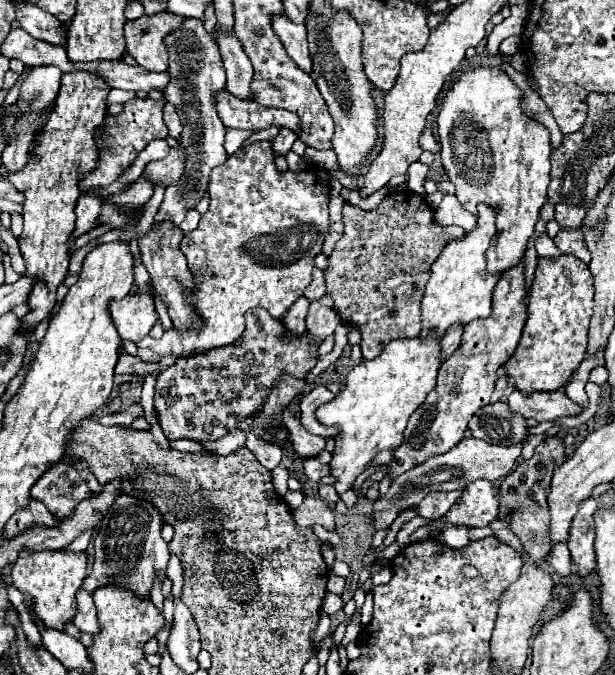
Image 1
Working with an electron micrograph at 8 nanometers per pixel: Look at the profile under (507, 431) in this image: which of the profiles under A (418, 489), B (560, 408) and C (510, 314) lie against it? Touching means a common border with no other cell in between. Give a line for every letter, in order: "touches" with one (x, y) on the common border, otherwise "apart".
A: touches (494, 442)
B: touches (515, 411)
C: touches (474, 413)

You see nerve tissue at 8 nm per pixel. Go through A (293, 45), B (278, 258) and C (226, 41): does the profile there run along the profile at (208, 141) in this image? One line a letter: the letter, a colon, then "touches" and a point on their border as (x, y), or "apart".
A: apart
B: touches (212, 169)
C: touches (223, 67)

